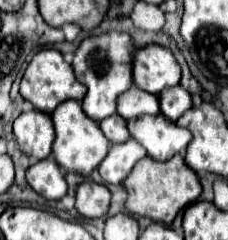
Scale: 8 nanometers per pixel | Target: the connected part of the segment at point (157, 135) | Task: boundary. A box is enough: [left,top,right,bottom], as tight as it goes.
[128,115,192,161]

